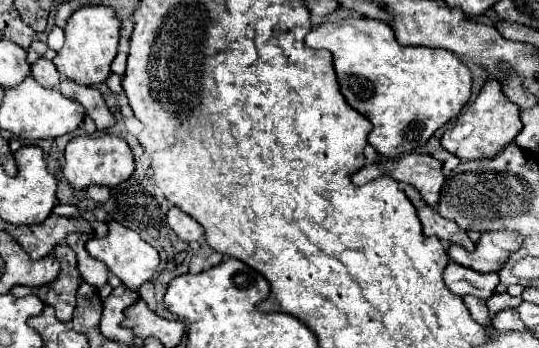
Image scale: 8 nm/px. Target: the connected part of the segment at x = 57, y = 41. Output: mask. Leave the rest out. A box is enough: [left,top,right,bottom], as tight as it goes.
[47,27,63,51]

